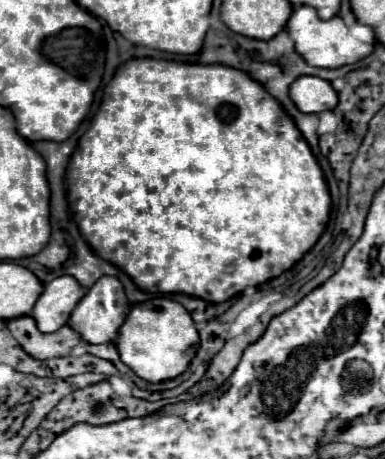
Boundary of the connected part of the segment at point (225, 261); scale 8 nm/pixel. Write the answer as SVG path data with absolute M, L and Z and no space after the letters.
M130 59L122 63L112 81L104 87L104 97L98 113L92 119L90 129L80 137L76 151L72 153L72 175L70 163L66 171L66 183L72 193L70 207L76 213L76 221L88 245L102 259L120 265L132 281L148 293L186 293L208 303L222 303L242 293L246 287L262 285L274 279L298 263L306 251L314 247L322 235L330 217L330 193L318 161L314 159L306 139L294 125L294 121L282 111L280 103L268 93L258 93L260 83L254 81L246 71L228 65L202 63L176 63L164 59Z

